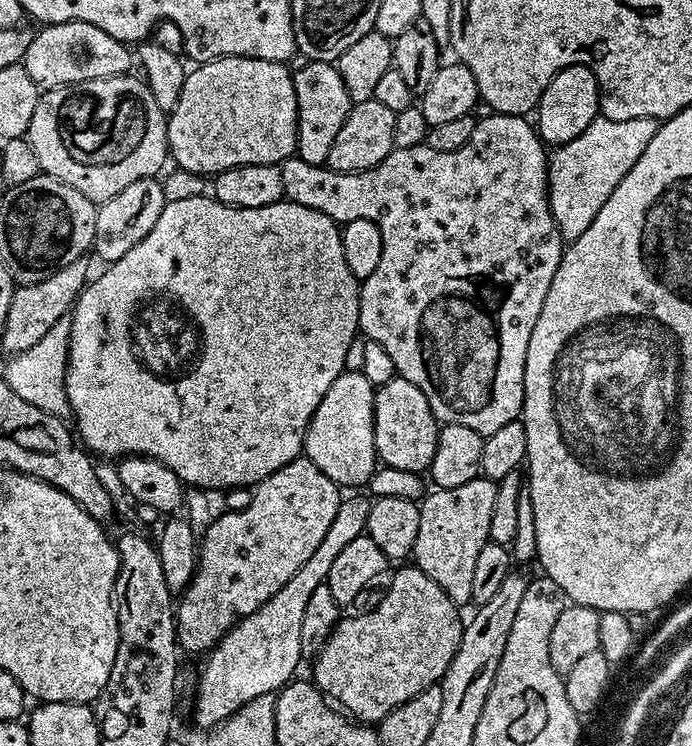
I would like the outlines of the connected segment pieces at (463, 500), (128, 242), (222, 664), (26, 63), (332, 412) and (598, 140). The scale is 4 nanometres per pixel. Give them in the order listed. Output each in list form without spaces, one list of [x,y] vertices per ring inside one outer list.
[[[477,478],[453,488],[436,488],[419,501],[418,538],[411,559],[458,606],[472,600],[474,565],[482,546],[490,541],[490,518],[494,514],[497,481]]]
[[[159,179],[139,180],[126,186],[126,190],[114,194],[105,204],[99,205],[96,210],[94,230],[96,237],[92,239],[94,252],[104,259],[104,262],[120,260],[122,254],[130,254],[142,244],[154,230],[154,222],[160,220],[161,214],[166,210],[164,199],[164,185]]]
[[[348,494],[341,499],[338,514],[330,522],[330,530],[322,537],[318,550],[302,562],[302,570],[274,594],[254,614],[244,616],[216,647],[207,653],[204,669],[200,672],[200,681],[196,684],[196,724],[205,730],[217,728],[230,714],[242,710],[246,702],[254,698],[271,696],[280,691],[297,675],[296,667],[302,663],[300,643],[302,642],[302,617],[306,615],[306,606],[314,590],[327,581],[330,566],[342,554],[344,547],[354,538],[365,535],[370,518],[372,500],[367,495]]]
[[[62,22],[46,24],[33,35],[30,46],[26,46],[26,54],[22,61],[26,74],[41,89],[61,88],[64,84],[81,84],[94,78],[110,78],[123,76],[134,64],[134,56],[129,45],[118,42],[118,38],[110,38],[106,30],[94,26],[90,22]]]
[[[363,371],[341,372],[338,378],[326,390],[326,398],[318,402],[314,418],[304,435],[303,455],[326,478],[330,478],[344,490],[356,490],[367,485],[368,480],[376,473],[378,457],[374,442],[374,402],[376,388],[364,377]]]
[[[597,116],[574,142],[559,145],[548,161],[548,201],[556,219],[556,225],[565,241],[571,242],[586,234],[586,226],[598,218],[598,210],[606,206],[606,198],[614,194],[614,186],[630,174],[634,162],[642,158],[642,150],[650,146],[658,124],[650,118],[630,118],[626,122],[614,122]]]

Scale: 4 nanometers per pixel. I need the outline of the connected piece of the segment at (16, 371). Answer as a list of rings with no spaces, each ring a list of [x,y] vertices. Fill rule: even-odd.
[[[65,318],[54,322],[54,326],[46,332],[46,337],[42,338],[37,345],[9,357],[9,362],[2,372],[2,378],[18,398],[23,398],[32,406],[37,406],[38,409],[64,420],[69,419],[72,413],[68,390],[65,387],[65,376],[71,355],[71,335],[71,319]]]

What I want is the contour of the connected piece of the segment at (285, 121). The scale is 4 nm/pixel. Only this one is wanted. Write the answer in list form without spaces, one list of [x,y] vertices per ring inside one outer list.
[[[224,56],[193,67],[196,69],[185,75],[182,94],[178,94],[178,106],[166,116],[168,151],[175,167],[208,178],[234,166],[279,166],[285,160],[293,159],[298,138],[298,102],[288,67],[287,63],[278,60],[255,60],[245,56]]]

